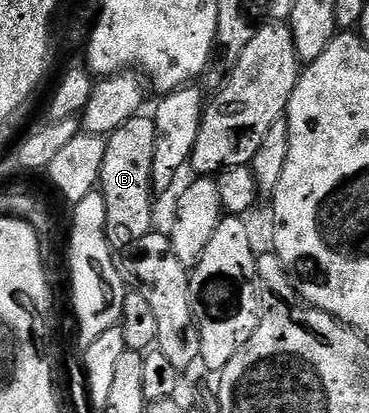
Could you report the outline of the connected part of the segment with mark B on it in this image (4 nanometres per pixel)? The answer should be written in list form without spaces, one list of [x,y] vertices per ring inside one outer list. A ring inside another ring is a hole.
[[[140,114],[106,137],[105,160],[101,162],[98,193],[105,202],[107,245],[113,250],[131,250],[138,239],[153,230],[151,224],[151,167],[155,145],[155,121]]]

